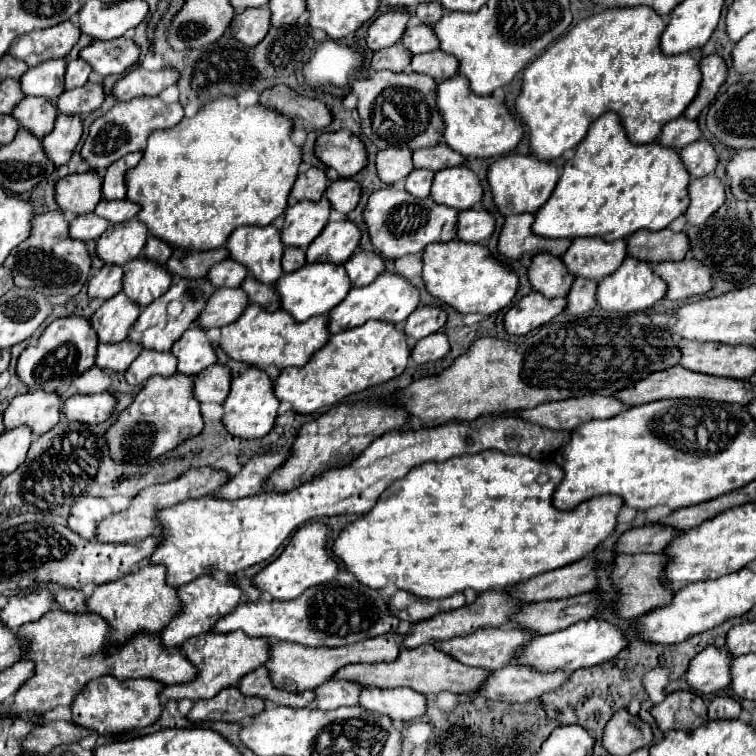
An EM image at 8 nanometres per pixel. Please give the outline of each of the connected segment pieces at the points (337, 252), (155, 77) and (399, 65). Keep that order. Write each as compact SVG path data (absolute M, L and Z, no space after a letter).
M351 220L329 222L307 248L307 262L345 264L359 248L361 230Z
M137 66L129 70L113 88L113 96L117 100L131 100L135 96L157 96L167 86L179 80L179 72L171 66L163 66L161 70L145 70Z
M393 44L391 48L383 48L379 52L375 52L373 60L371 60L371 68L373 70L393 70L393 72L403 72L409 68L411 64L411 52L407 52L407 48L399 44Z

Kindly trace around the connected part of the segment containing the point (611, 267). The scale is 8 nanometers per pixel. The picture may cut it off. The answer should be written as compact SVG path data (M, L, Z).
M597 236L597 240L575 240L563 256L563 262L573 276L601 282L605 276L609 276L621 266L621 260L625 260L625 256L625 240L615 240L607 244Z

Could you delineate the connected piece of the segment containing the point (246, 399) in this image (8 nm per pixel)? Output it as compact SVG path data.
M249 368L243 374L235 376L231 382L231 392L225 400L225 416L223 416L223 424L225 428L237 436L237 438L263 438L275 424L277 418L277 408L279 408L279 400L275 396L273 390L273 382L269 380L269 376L265 374L265 370L261 368Z

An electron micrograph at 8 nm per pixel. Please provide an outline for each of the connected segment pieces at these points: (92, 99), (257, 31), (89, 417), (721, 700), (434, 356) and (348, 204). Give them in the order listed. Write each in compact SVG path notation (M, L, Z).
M95 80L95 82L87 82L81 88L65 90L57 100L57 108L59 108L59 112L65 112L69 116L89 114L103 104L103 98L105 98L103 82Z
M267 6L263 8L247 8L247 12L235 14L231 22L233 36L249 46L259 44L271 26L271 10Z
M109 392L91 394L91 396L71 396L63 404L63 412L69 420L83 424L99 424L105 422L115 408L115 396Z
M715 696L709 704L709 718L711 720L733 720L739 718L741 704L731 696Z
M435 332L435 334L419 340L419 342L413 346L411 358L413 358L415 364L435 362L435 360L441 360L449 350L451 350L449 338L447 338L443 332Z
M337 180L327 188L325 196L335 210L349 214L361 200L361 186L355 180Z

